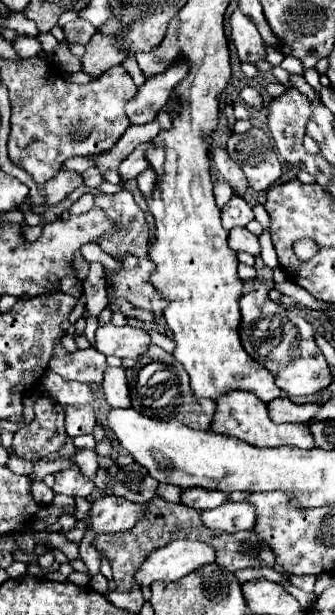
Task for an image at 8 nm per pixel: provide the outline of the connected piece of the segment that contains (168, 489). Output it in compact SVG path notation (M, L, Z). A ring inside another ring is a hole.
M160 483L156 493L165 501L180 503L181 489L171 484Z

